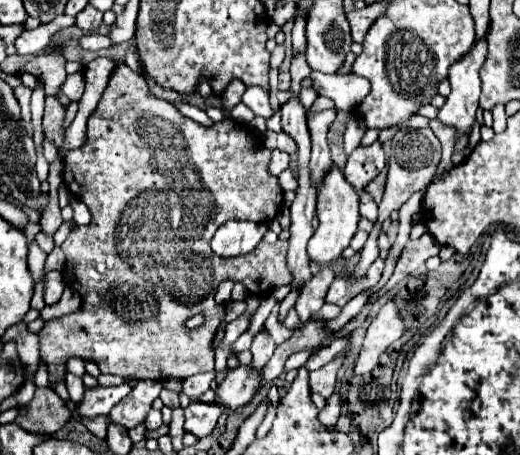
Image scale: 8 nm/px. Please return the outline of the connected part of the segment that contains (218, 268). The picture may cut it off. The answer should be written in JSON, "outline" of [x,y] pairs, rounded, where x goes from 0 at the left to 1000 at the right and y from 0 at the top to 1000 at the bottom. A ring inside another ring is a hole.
{"outline":[[[240,141],[221,145],[190,237],[167,268],[167,316],[133,330],[125,343],[121,400],[144,435],[167,448],[179,484],[167,497],[144,497],[117,541],[129,558],[121,611],[133,633],[156,646],[160,668],[144,690],[87,708],[75,730],[79,791],[90,800],[94,840],[125,835],[133,787],[183,796],[194,822],[233,822],[237,831],[260,826],[267,835],[317,835],[329,826],[363,831],[383,818],[406,818],[413,800],[406,747],[433,699],[433,677],[421,677],[410,655],[417,629],[429,615],[448,615],[463,620],[479,646],[506,651],[563,615],[550,576],[554,530],[506,532],[510,545],[498,541],[487,563],[460,567],[413,563],[402,541],[413,505],[429,488],[517,488],[540,457],[544,418],[537,396],[513,378],[521,334],[506,321],[494,325],[490,295],[440,255],[444,237],[463,224],[467,202],[471,189],[448,176],[429,207],[429,246],[437,259],[394,281],[356,259],[337,233],[325,233],[325,224],[290,211],[271,163]],[[375,690],[390,690],[394,708],[375,725],[360,725],[356,708]]]}

